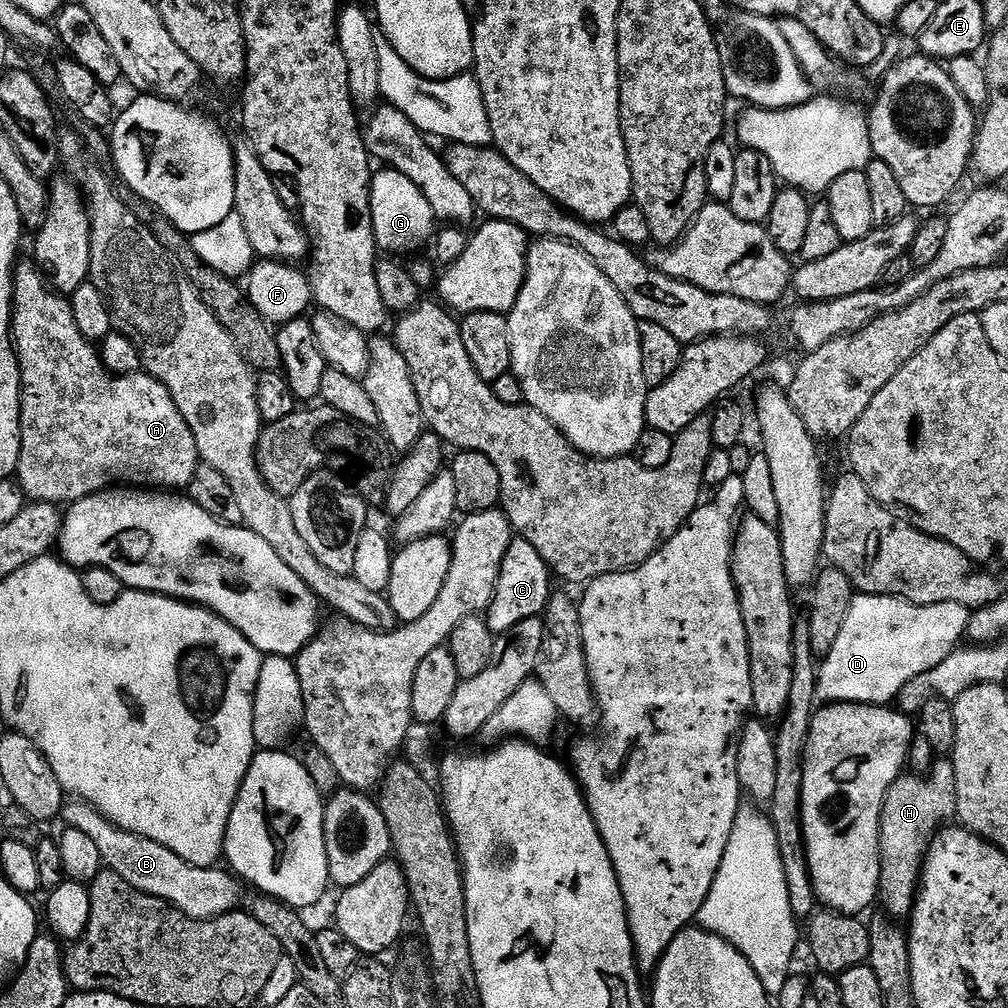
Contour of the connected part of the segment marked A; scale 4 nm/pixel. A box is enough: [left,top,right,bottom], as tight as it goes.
[12,259,202,506]

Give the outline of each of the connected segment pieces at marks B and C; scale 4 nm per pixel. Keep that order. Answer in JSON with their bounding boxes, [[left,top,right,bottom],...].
[[62,798,241,920],[486,538,554,634]]

